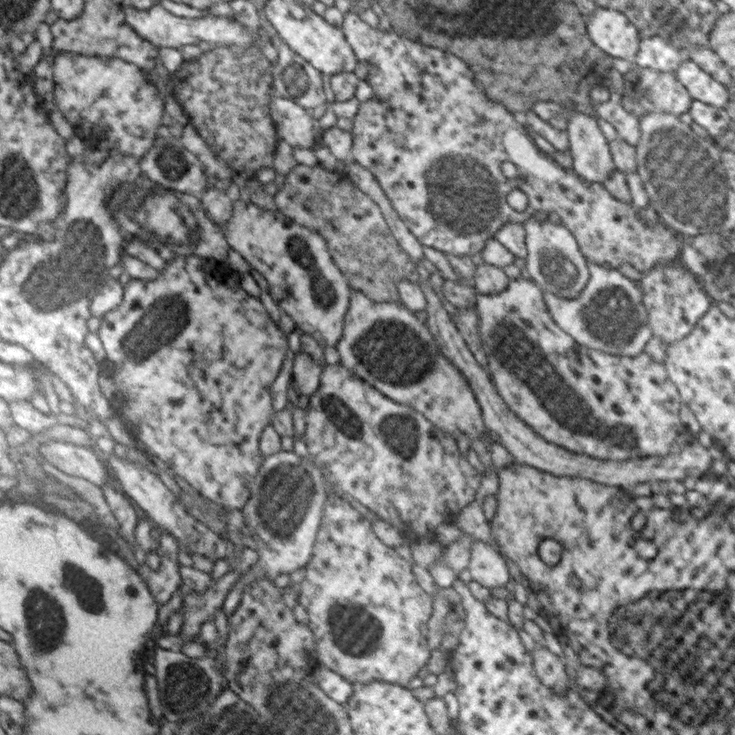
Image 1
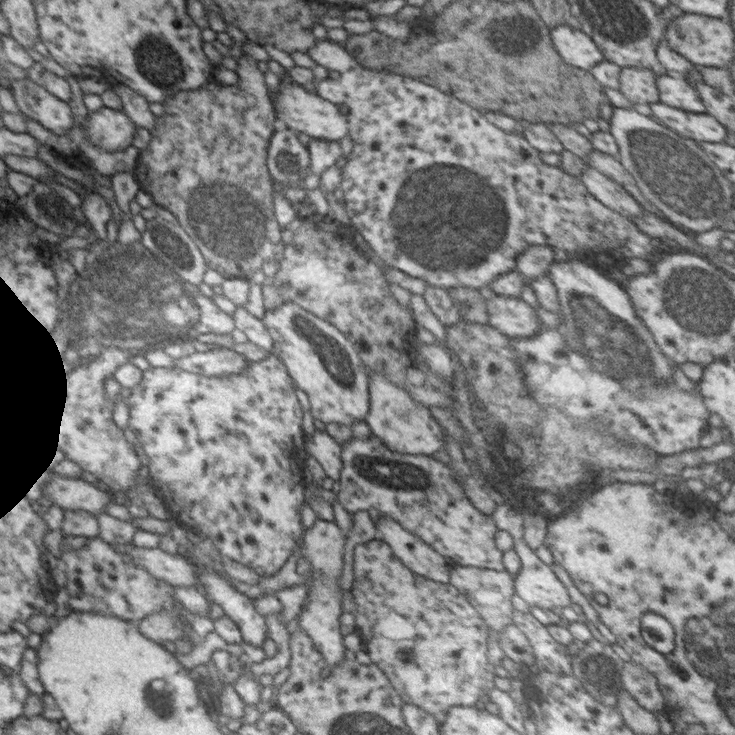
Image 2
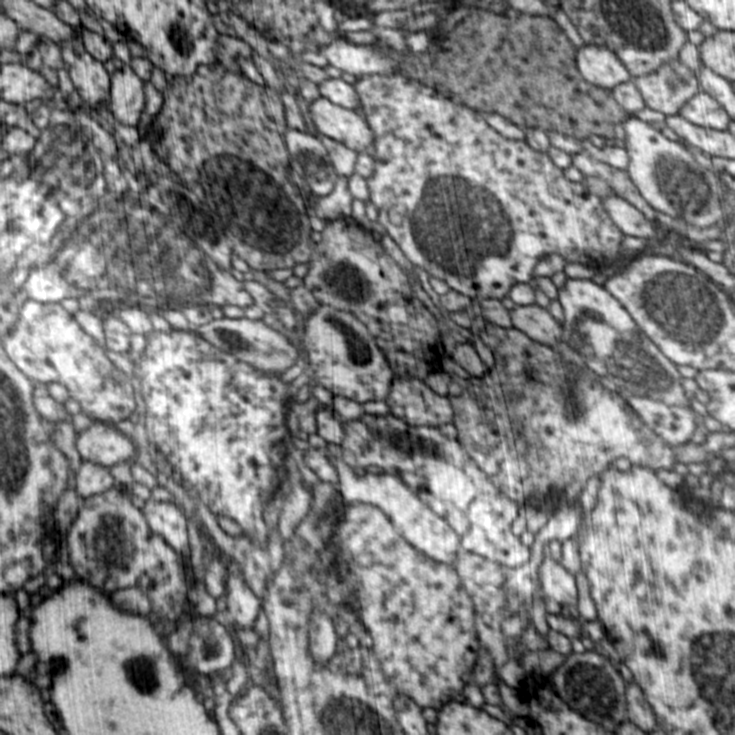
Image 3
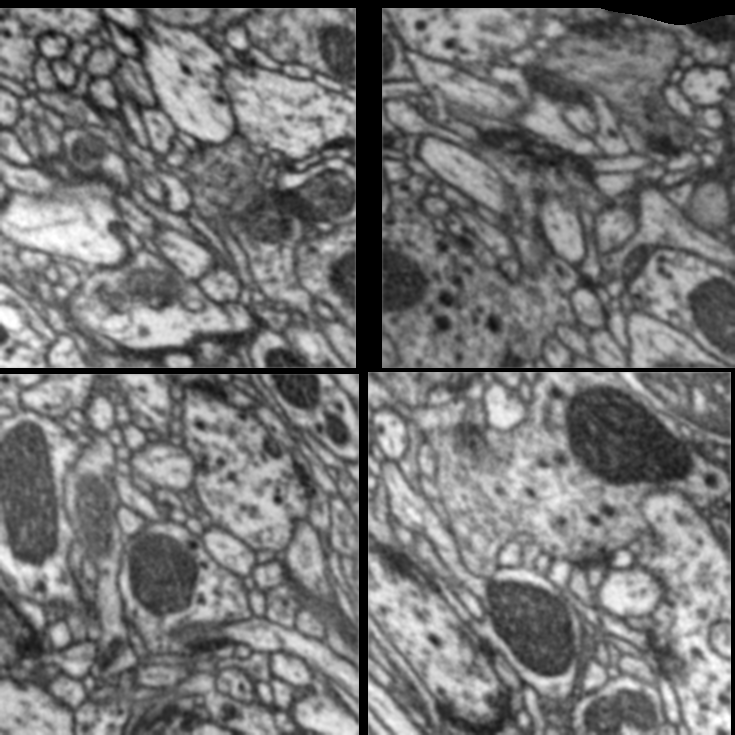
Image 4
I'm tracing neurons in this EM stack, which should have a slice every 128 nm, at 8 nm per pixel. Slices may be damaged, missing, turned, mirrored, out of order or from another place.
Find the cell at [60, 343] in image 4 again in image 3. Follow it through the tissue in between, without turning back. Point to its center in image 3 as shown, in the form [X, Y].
[44, 350]

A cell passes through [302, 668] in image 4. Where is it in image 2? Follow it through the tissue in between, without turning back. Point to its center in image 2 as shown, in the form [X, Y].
[239, 608]

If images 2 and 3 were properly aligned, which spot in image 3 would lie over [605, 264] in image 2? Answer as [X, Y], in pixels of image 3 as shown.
[599, 272]

